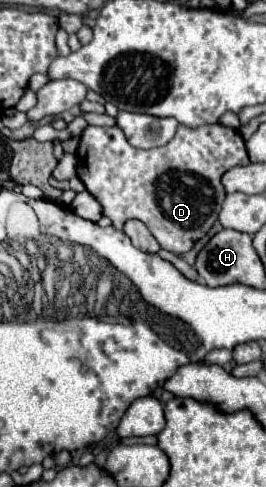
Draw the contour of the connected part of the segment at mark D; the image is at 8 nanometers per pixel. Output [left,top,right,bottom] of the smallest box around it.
[77,123,247,255]

